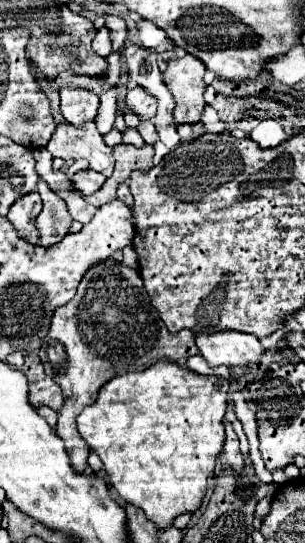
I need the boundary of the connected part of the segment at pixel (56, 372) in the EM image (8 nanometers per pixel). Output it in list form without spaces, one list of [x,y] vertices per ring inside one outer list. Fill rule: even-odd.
[[[107,259],[87,269],[77,287],[77,295],[53,313],[39,357],[45,373],[63,389],[65,407],[59,411],[55,431],[65,441],[71,465],[77,471],[85,471],[89,447],[79,435],[75,419],[83,407],[97,399],[97,389],[105,381],[127,371],[147,369],[161,357],[179,361],[199,353],[193,331],[183,329],[179,333],[169,333],[159,313],[153,311],[155,309],[143,287],[139,271],[127,267],[125,263]]]

